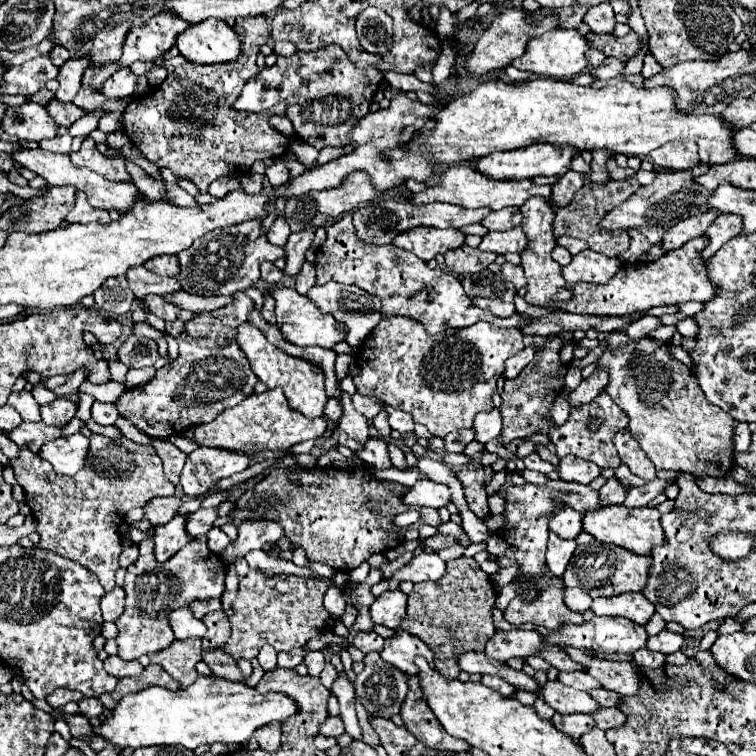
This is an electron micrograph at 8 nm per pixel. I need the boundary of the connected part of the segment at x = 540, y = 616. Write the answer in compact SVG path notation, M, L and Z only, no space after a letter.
M550 575L548 589L540 589L536 599L524 599L522 595L514 597L504 611L504 619L510 623L536 623L548 627L552 631L568 625L568 623L584 623L582 613L570 611L564 603L564 581Z

